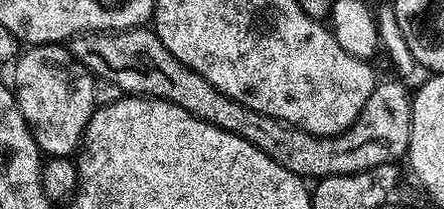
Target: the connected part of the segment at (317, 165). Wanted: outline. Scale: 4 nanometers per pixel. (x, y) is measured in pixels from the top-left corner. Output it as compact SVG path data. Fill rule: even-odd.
M139 27L78 35L71 40L70 50L90 73L99 80L116 83L116 87L120 87L123 94L155 97L161 101L176 103L176 107L184 107L184 111L196 115L202 121L240 135L245 141L264 151L268 159L276 159L280 167L288 167L288 171L303 179L321 179L368 171L380 164L397 162L397 157L405 158L410 148L412 93L398 79L379 80L372 95L368 95L368 103L364 103L360 115L356 115L356 119L343 133L331 137L313 137L308 131L297 129L295 125L277 121L268 115L260 115L260 111L252 111L212 87L212 83L208 83L204 75L180 63L180 59L176 59L176 55L172 55L172 51L168 51L168 47L160 43L153 28Z

